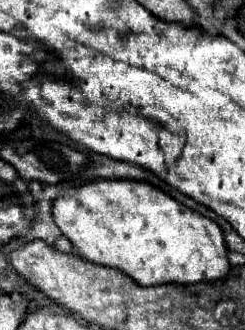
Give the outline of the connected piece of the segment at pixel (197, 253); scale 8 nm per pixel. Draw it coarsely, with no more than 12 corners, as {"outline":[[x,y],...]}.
{"outline":[[147,181],[65,187],[75,251],[143,285],[225,279],[221,227]]}

